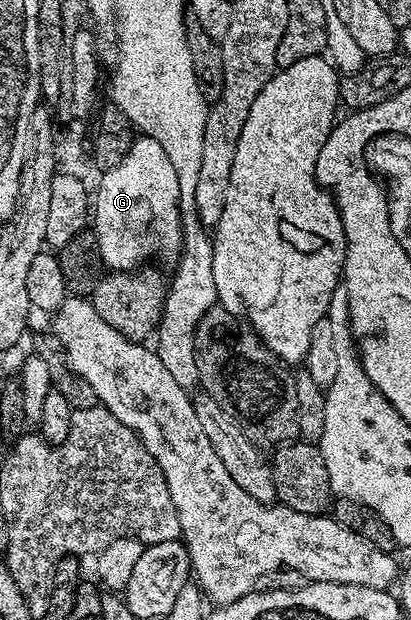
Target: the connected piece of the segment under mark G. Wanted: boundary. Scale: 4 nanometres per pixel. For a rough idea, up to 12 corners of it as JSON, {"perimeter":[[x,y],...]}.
{"perimeter":[[157,140],[93,190],[108,271],[183,253],[179,185]]}

